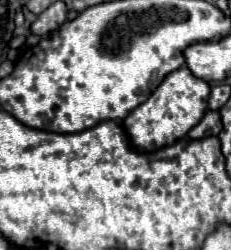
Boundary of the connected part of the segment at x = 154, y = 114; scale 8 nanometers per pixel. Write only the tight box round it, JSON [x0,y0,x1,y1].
[124,66,210,152]

